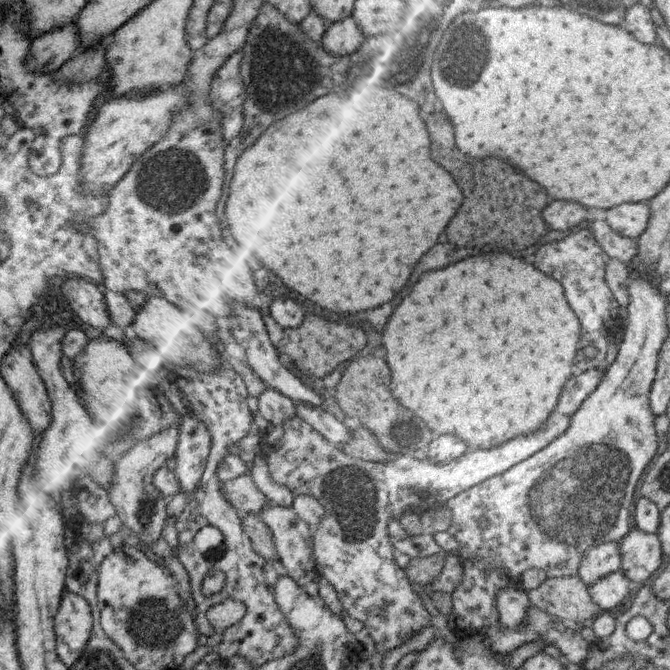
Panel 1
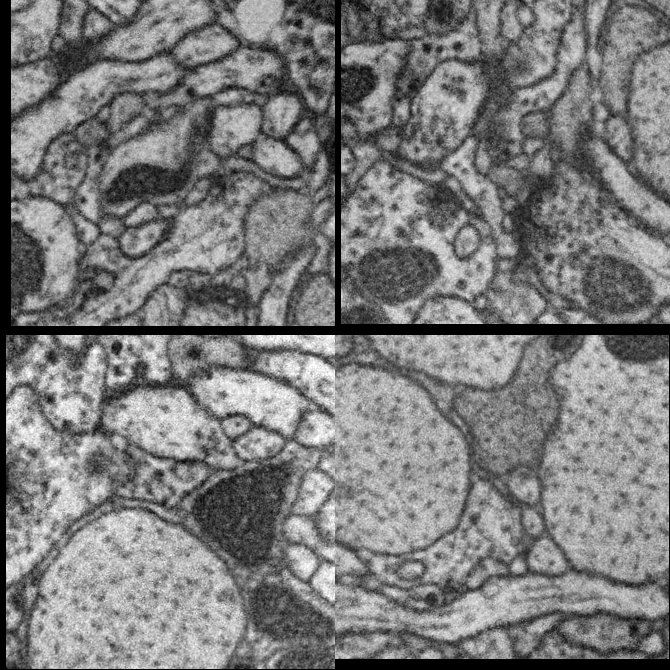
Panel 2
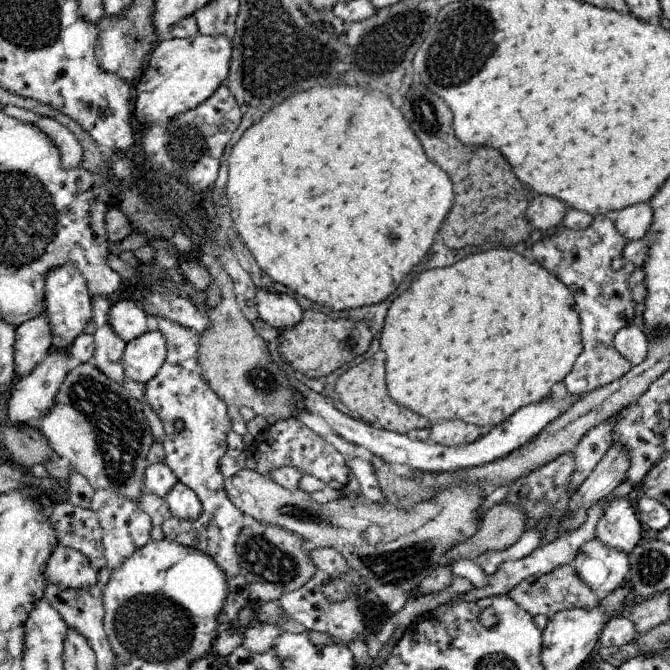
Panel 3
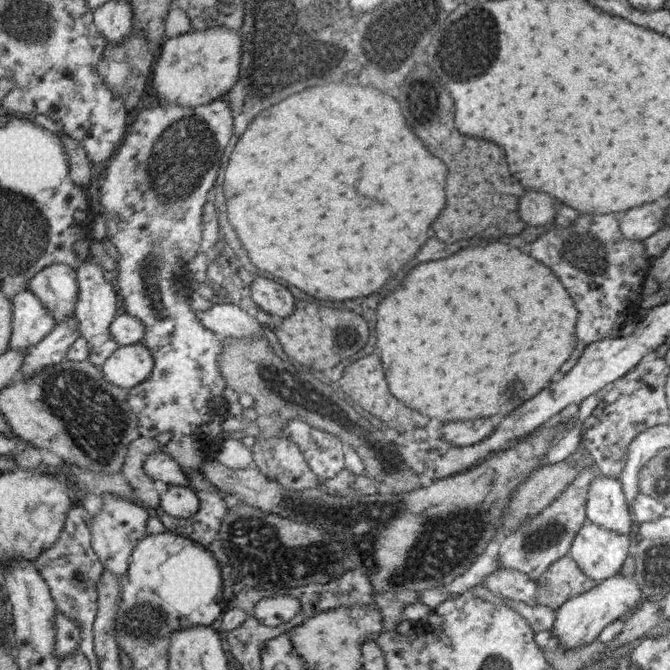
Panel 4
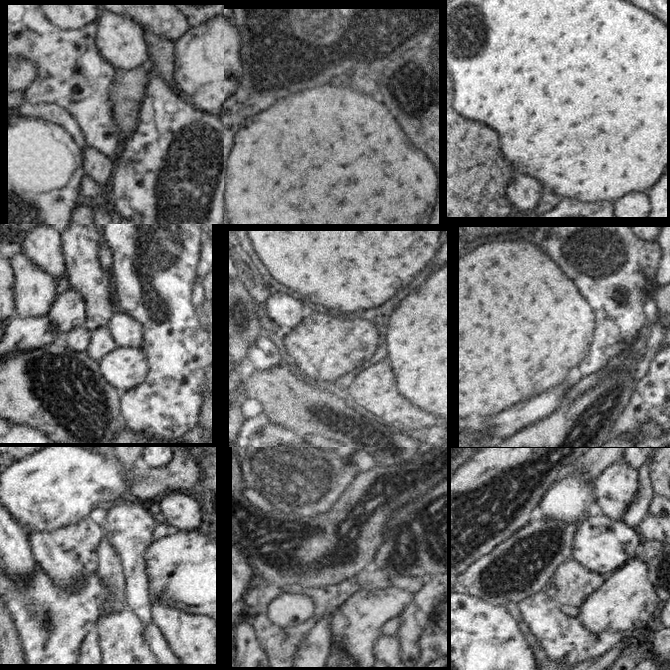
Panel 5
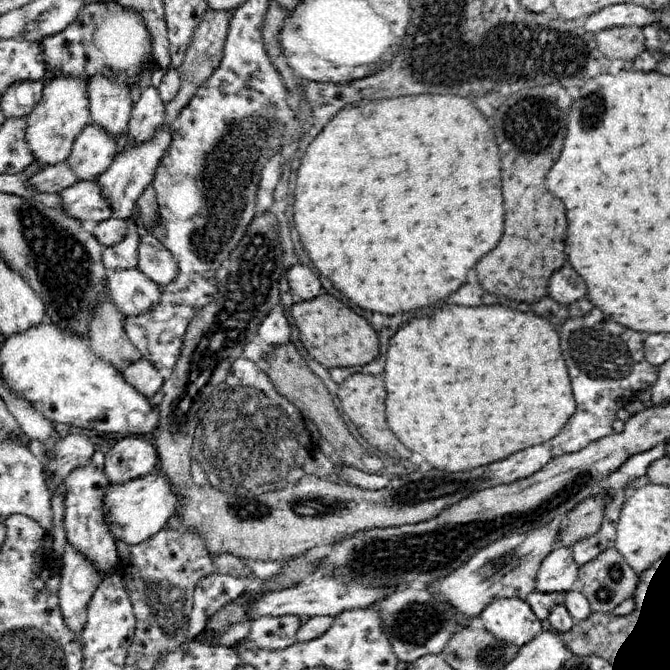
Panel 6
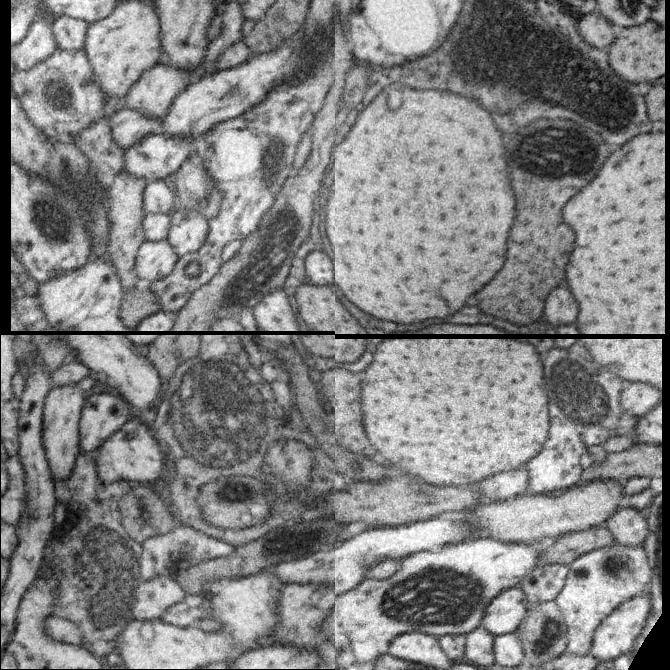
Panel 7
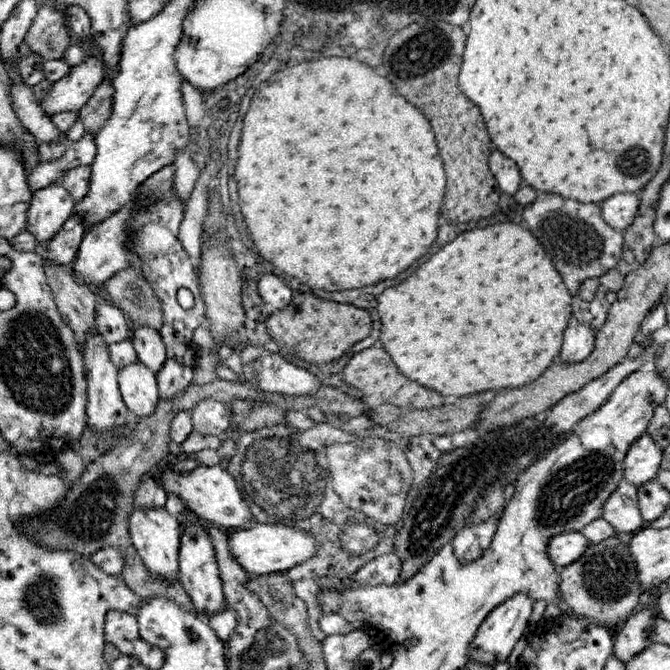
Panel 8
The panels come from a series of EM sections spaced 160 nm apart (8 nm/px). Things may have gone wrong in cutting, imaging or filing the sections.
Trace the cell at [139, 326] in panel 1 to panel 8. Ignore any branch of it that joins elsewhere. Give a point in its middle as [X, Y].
[140, 388]

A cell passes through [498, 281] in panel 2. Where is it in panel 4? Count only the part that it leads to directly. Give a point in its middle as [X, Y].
[564, 581]

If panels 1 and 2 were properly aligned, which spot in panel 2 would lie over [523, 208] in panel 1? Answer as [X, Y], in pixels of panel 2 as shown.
[513, 456]

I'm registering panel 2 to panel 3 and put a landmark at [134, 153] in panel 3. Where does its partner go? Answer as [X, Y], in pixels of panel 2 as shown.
[101, 415]

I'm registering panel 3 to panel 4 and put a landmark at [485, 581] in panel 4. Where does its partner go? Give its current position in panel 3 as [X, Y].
[480, 579]

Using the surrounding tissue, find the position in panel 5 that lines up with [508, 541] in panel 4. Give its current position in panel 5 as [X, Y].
[511, 541]

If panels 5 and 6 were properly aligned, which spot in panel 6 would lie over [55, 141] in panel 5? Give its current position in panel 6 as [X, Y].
[143, 36]

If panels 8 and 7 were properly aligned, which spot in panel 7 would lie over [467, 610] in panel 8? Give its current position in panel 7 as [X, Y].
[286, 628]

